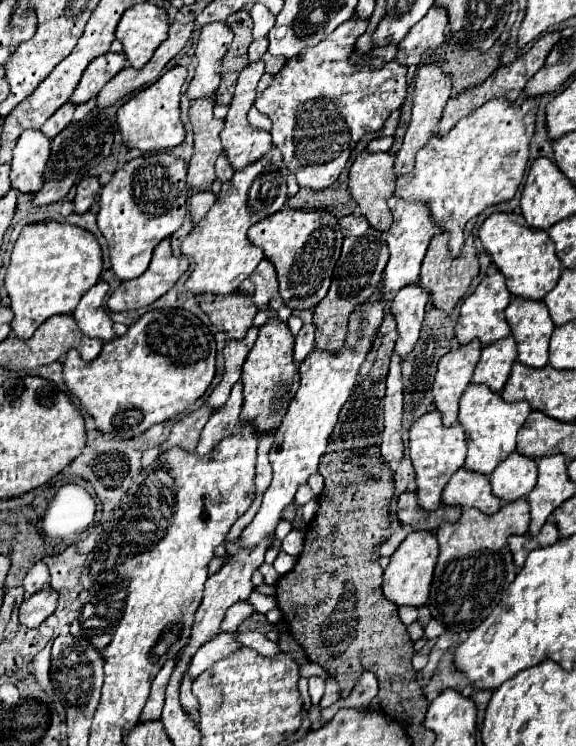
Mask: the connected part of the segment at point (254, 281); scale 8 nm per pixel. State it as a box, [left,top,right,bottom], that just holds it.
[239,258,279,310]

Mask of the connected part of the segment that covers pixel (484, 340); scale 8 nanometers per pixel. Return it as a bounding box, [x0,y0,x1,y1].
[455,272,511,346]

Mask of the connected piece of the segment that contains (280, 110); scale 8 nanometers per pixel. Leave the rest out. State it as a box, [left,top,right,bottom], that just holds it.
[255,18,407,190]

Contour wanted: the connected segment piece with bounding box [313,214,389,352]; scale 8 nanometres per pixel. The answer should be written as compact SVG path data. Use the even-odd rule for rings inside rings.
M349 214L339 218L339 226L343 232L343 252L335 266L333 282L329 288L329 294L317 304L313 324L317 326L315 332L315 348L337 352L345 344L347 336L347 318L349 314L359 306L359 302L371 298L371 294L377 290L381 282L381 274L389 260L389 250L385 242L385 232L375 230L363 214Z

